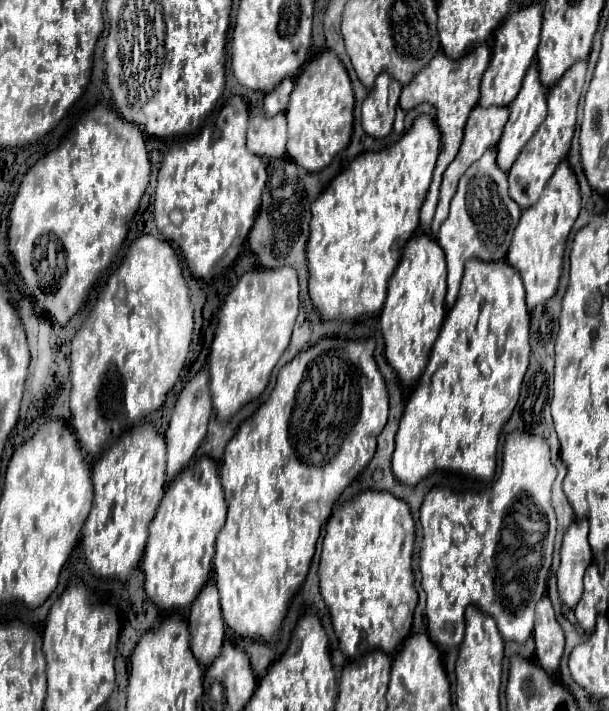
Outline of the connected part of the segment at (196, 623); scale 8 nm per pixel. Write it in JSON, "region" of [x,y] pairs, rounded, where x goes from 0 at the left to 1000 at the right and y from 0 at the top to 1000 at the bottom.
{"region":[[[340,819],[323,844],[314,850],[310,889],[314,889],[314,914],[320,925],[337,940],[346,937],[369,903],[369,878],[363,869],[360,833],[350,819]]]}

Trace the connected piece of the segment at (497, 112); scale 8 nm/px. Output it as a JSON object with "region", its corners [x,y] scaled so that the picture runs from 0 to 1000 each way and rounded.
{"region":[[[780,149],[770,160],[770,169],[767,169],[767,180],[764,180],[764,194],[760,194],[760,203],[754,208],[754,217],[747,219],[747,225],[737,231],[737,236],[731,239],[731,248],[727,248],[727,259],[724,259],[724,276],[721,276],[721,287],[718,287],[718,298],[714,298],[714,307],[708,312],[708,329],[714,335],[714,326],[721,326],[721,315],[727,315],[727,309],[734,307],[734,298],[737,298],[737,284],[741,284],[741,276],[747,273],[747,264],[750,264],[750,256],[754,256],[754,248],[760,248],[760,242],[780,228],[787,225],[787,219],[793,219],[793,214],[800,214],[800,208],[810,208],[816,205],[823,188],[826,188],[826,177],[836,166],[836,155],[833,152],[787,152]]]}

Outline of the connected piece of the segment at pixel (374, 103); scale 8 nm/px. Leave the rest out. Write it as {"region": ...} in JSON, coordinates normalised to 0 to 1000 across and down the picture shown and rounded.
{"region":[[[622,104],[616,124],[606,129],[593,155],[593,174],[603,191],[632,194],[642,188],[658,127],[662,121],[639,104]]]}

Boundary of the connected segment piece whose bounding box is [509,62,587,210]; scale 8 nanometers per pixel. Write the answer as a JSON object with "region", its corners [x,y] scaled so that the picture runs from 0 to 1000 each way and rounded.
{"region":[[[964,87],[941,90],[921,107],[921,113],[901,127],[901,132],[898,132],[901,160],[898,160],[895,172],[885,177],[885,183],[875,188],[869,203],[859,208],[859,214],[852,217],[849,228],[842,231],[842,236],[836,242],[836,270],[839,270],[839,278],[859,295],[865,295],[865,290],[872,290],[872,287],[878,287],[885,281],[885,273],[895,264],[898,253],[908,248],[915,231],[931,222],[931,214],[934,214],[934,205],[938,205],[938,194],[941,194],[941,186],[944,186],[947,146],[951,146],[957,115],[961,115],[961,98],[964,98]]]}

